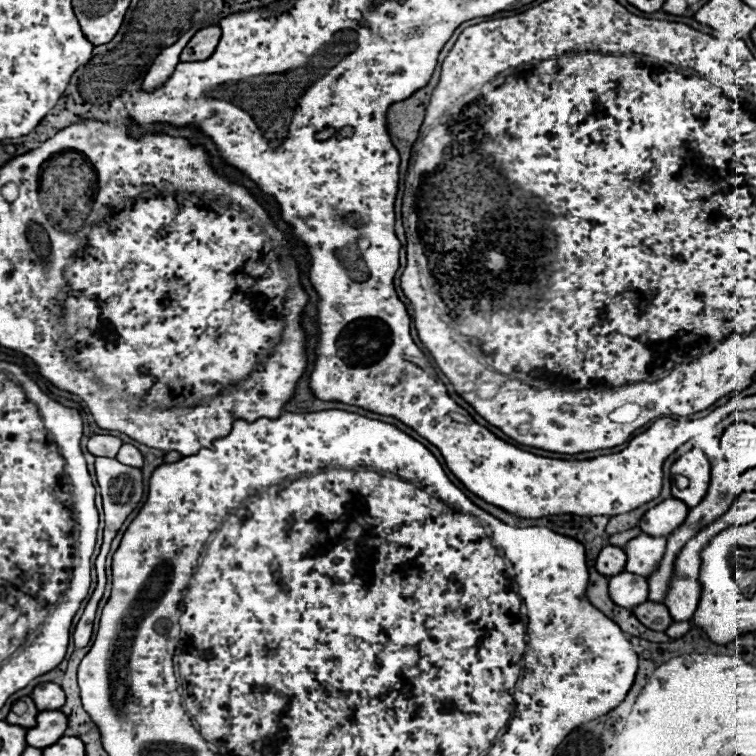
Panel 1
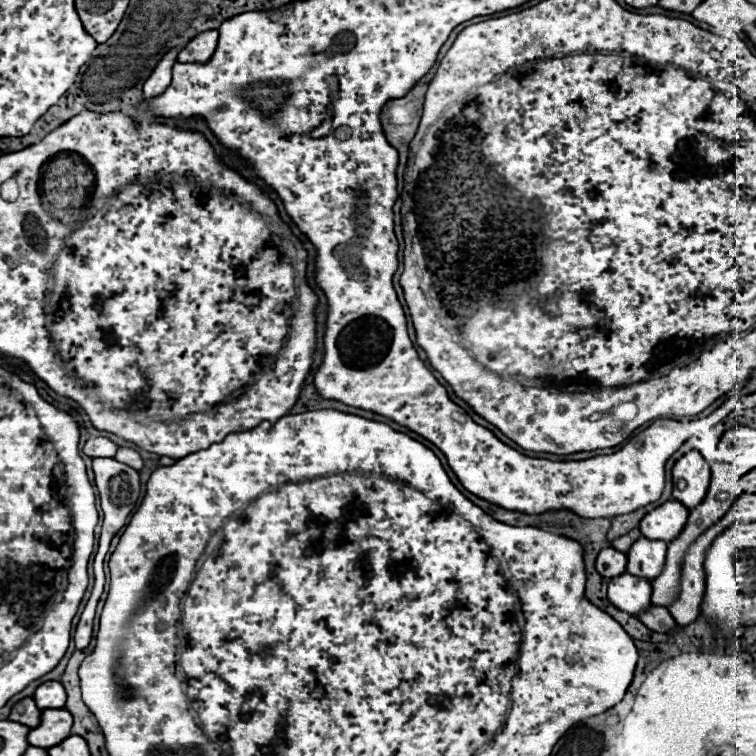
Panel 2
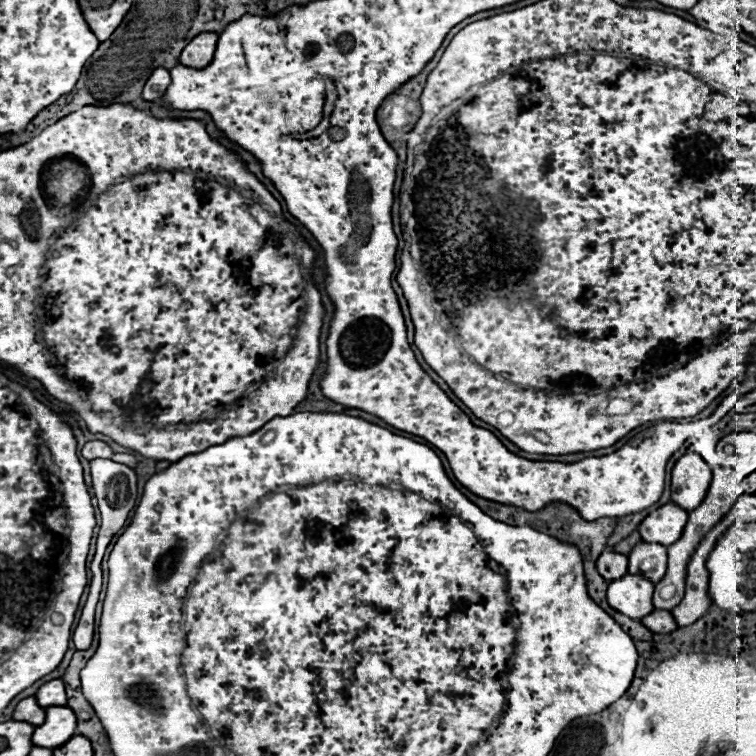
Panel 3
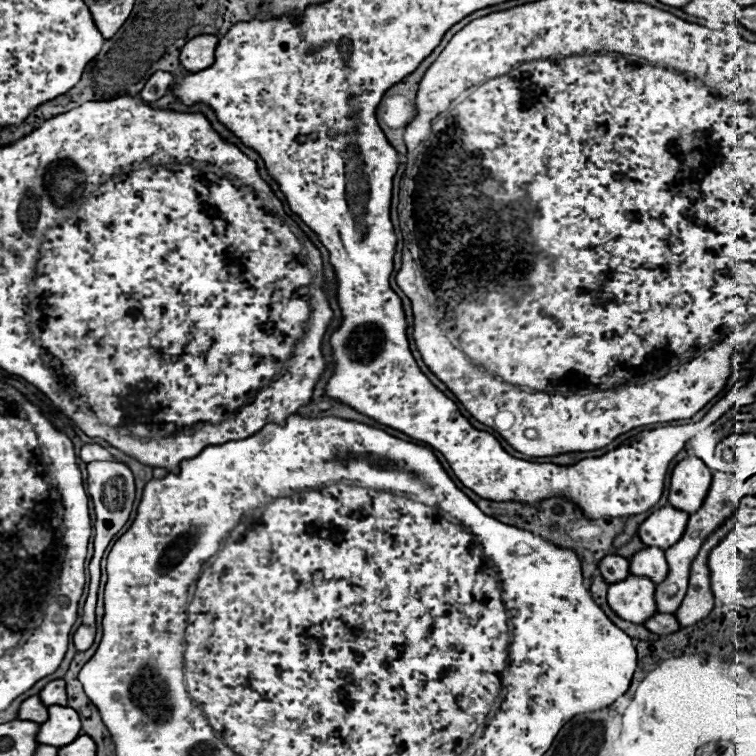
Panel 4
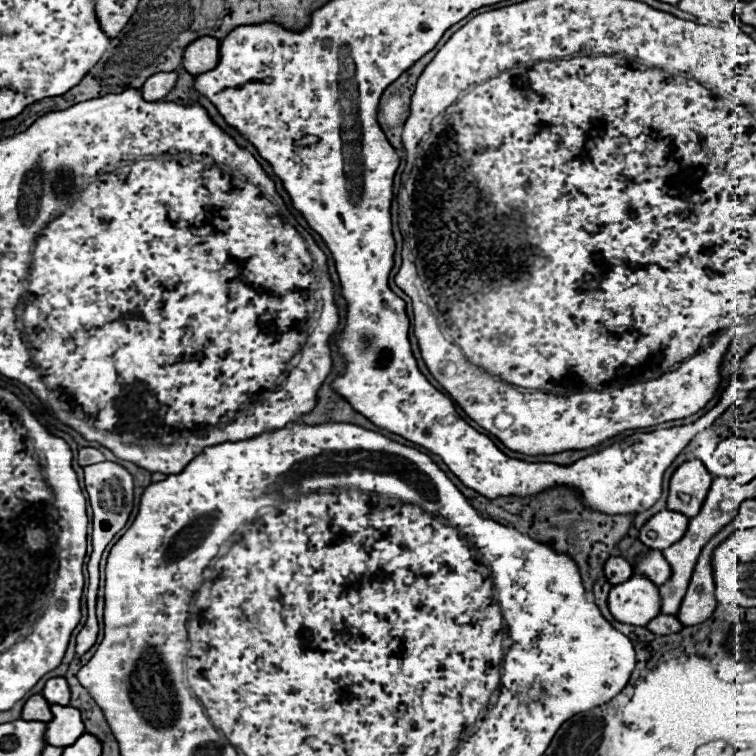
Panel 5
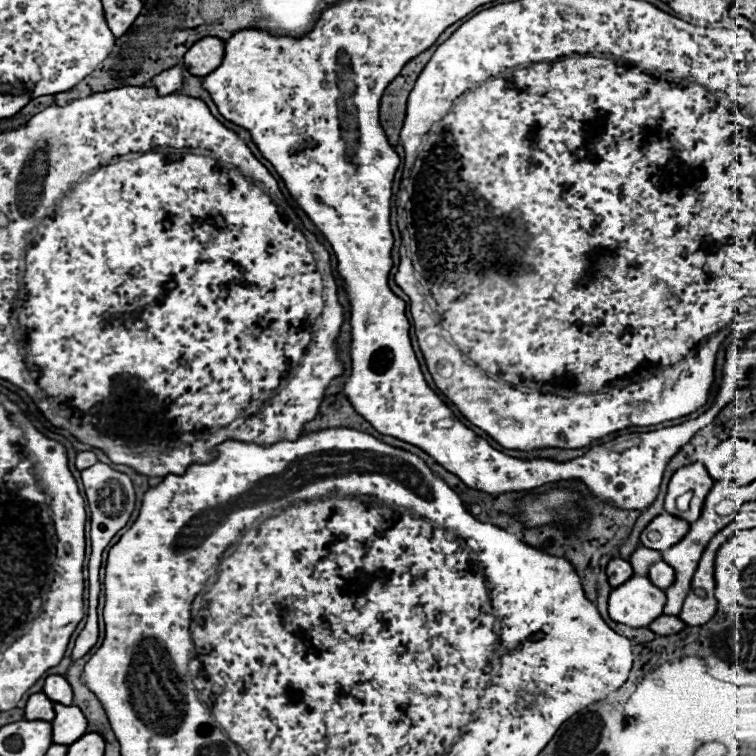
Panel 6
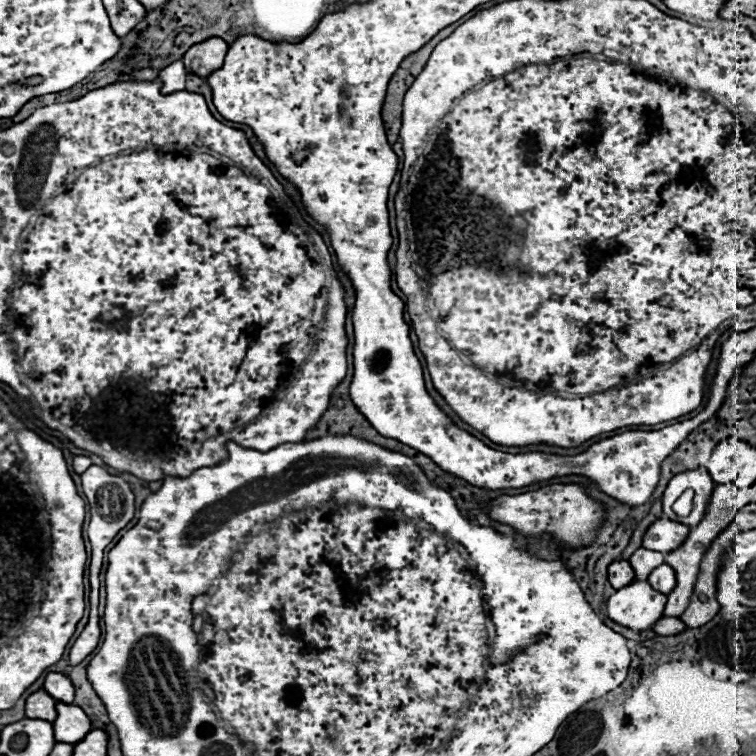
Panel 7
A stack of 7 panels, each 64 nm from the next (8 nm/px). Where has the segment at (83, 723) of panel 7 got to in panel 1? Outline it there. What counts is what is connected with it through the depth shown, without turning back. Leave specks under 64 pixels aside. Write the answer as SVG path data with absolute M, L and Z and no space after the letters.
M44 710L38 714L38 724L28 730L26 742L34 748L48 748L56 744L68 728L68 718L60 710Z

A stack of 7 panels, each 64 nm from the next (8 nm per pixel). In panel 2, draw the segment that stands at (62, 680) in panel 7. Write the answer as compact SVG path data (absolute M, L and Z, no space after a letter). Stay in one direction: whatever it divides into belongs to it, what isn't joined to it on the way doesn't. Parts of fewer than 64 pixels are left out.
M50 680L50 682L44 682L42 686L36 688L34 700L36 700L40 710L46 710L46 708L64 708L66 692L64 692L60 682Z

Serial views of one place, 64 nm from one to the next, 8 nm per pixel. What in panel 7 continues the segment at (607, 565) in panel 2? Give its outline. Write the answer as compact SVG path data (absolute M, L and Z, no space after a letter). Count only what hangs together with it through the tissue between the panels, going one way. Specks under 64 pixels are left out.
M626 560L612 562L608 566L608 580L610 580L612 588L616 588L616 590L622 588L622 586L628 586L630 582L634 582L636 576L634 576L634 570L632 570L630 562L626 562Z

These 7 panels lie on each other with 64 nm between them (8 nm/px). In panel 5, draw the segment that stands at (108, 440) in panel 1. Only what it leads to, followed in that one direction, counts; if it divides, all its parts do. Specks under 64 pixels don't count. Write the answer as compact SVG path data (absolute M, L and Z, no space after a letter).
M80 448L78 450L78 464L82 468L88 464L94 464L94 462L104 462L104 456L100 450L96 450L96 448Z

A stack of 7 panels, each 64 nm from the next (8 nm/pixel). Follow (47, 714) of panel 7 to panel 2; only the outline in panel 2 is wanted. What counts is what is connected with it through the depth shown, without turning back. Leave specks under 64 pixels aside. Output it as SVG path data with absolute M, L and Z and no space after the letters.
M24 698L24 700L20 700L20 702L12 708L10 720L14 720L14 722L22 722L22 724L34 728L34 726L40 724L40 716L42 716L42 710L36 708L34 698Z

